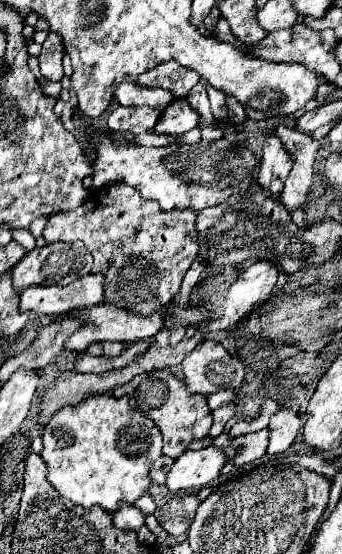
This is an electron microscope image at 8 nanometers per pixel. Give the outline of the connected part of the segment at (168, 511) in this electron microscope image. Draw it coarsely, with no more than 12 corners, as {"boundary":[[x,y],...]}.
{"boundary":[[197,494],[173,496],[157,522],[183,538],[195,518]]}

